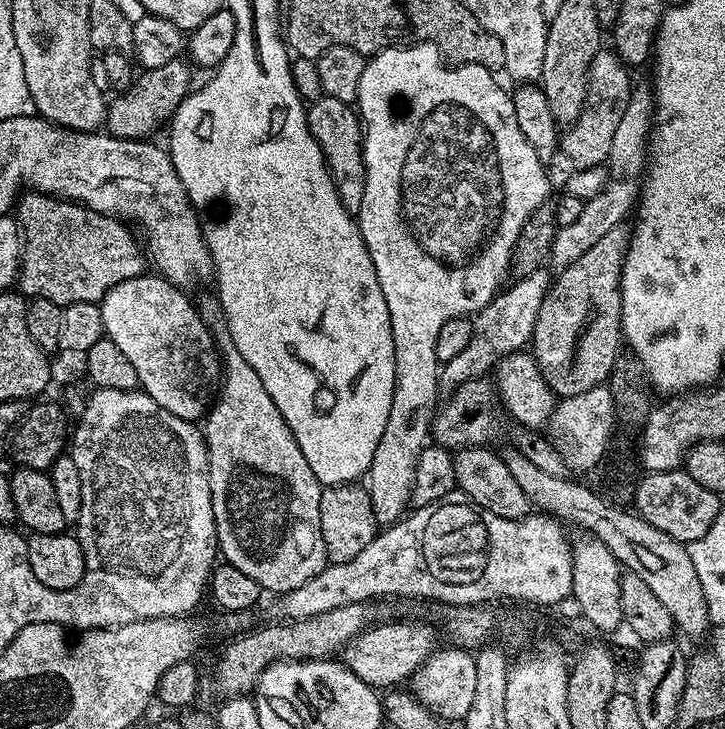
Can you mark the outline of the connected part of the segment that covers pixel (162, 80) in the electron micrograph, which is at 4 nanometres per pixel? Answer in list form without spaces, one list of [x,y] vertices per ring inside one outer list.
[[[184,58],[166,62],[166,66],[143,69],[125,92],[111,97],[106,108],[107,135],[117,136],[123,140],[142,140],[151,137],[151,132],[163,120],[164,123],[171,121],[176,113],[176,107],[182,103],[193,87],[191,71],[193,72],[193,69],[189,61]]]

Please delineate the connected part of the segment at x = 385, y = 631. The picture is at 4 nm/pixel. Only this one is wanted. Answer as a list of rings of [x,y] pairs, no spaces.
[[[377,623],[365,632],[360,632],[342,650],[343,663],[348,668],[362,678],[370,687],[377,690],[386,690],[391,686],[409,681],[412,675],[426,662],[426,658],[431,656],[437,647],[436,636],[424,624],[398,624]]]

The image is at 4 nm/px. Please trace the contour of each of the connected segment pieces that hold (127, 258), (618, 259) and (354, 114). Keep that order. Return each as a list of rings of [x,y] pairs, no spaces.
[[[25,191],[14,208],[20,239],[20,267],[18,269],[19,291],[28,298],[49,300],[58,305],[86,302],[96,304],[108,291],[124,279],[145,275],[146,256],[128,233],[129,225],[114,216],[104,216],[89,208],[42,192]]]
[[[619,224],[605,237],[598,238],[581,258],[561,269],[558,278],[549,285],[535,320],[532,353],[557,397],[601,387],[619,357],[617,350],[622,346],[620,278],[629,239],[629,227]]]
[[[320,95],[307,105],[308,129],[316,139],[340,200],[349,212],[359,213],[364,189],[364,130],[357,109],[333,96]]]

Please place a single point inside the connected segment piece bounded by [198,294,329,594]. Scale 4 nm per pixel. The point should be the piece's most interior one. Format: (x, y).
(266, 500)

